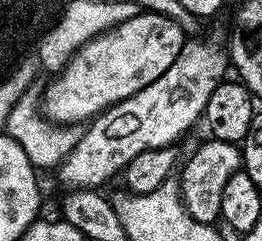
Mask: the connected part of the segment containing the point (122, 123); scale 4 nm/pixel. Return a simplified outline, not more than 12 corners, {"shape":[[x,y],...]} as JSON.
{"shape":[[192,37],[83,128],[58,168],[100,189],[201,122],[230,59]]}

